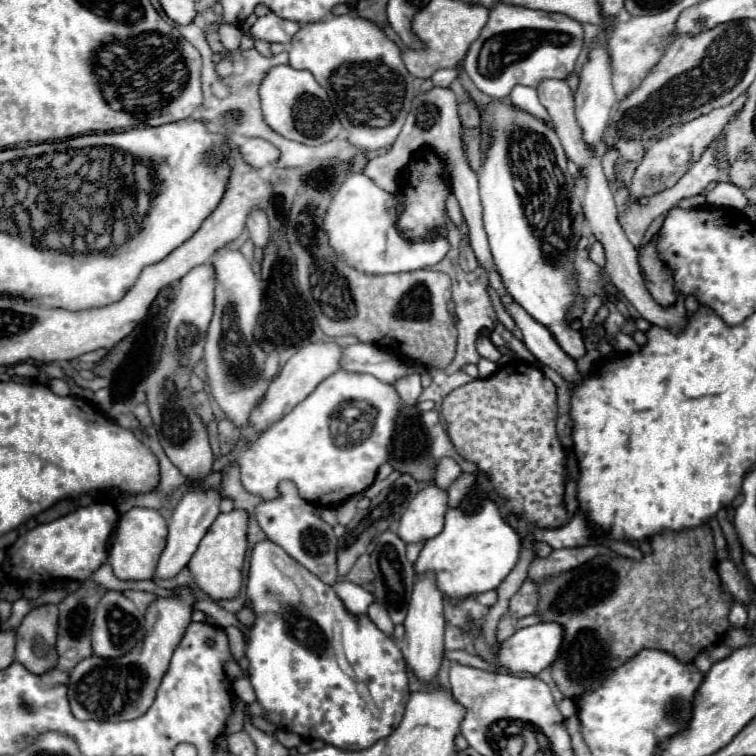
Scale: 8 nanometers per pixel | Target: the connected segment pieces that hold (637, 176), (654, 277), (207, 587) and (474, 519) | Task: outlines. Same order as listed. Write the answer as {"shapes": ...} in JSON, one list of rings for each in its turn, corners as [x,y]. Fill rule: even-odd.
{"shapes":[[[[740,95],[740,97],[738,97],[736,101],[732,101],[730,105],[720,107],[720,109],[714,109],[714,111],[710,111],[710,113],[706,113],[706,115],[694,119],[694,121],[688,121],[686,125],[676,127],[668,137],[664,137],[664,139],[656,141],[654,145],[650,145],[646,157],[642,159],[640,167],[638,167],[636,173],[634,173],[632,185],[628,187],[630,199],[652,197],[652,195],[656,195],[656,193],[660,193],[660,191],[672,187],[672,185],[692,167],[692,163],[696,163],[696,161],[700,159],[700,155],[704,153],[704,149],[720,135],[720,131],[722,131],[726,119],[728,119],[734,111],[738,111],[744,101],[746,101],[746,97]]],[[[654,241],[640,247],[640,269],[642,269],[642,277],[646,283],[646,289],[650,291],[650,295],[654,297],[654,301],[662,307],[670,307],[676,301],[676,291],[674,291],[674,281],[670,277],[670,269],[662,265],[662,261],[658,261],[656,257],[656,249],[654,249]]],[[[234,509],[230,513],[220,513],[188,563],[190,575],[194,583],[198,585],[198,589],[204,591],[214,601],[236,597],[240,591],[242,565],[244,565],[244,555],[246,555],[246,525],[248,525],[246,511]]],[[[482,501],[476,511],[464,507],[448,509],[442,533],[426,541],[414,563],[414,571],[418,575],[434,573],[440,593],[444,595],[444,599],[450,601],[452,607],[456,607],[460,605],[462,599],[496,589],[514,569],[518,555],[520,555],[518,533],[502,521],[496,503]]]]}

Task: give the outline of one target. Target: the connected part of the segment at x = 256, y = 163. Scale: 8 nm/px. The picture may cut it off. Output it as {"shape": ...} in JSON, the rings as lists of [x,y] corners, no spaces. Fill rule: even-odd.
{"shape":[[[248,139],[248,143],[238,145],[238,153],[242,161],[254,169],[266,167],[278,159],[278,149],[262,139]]]}

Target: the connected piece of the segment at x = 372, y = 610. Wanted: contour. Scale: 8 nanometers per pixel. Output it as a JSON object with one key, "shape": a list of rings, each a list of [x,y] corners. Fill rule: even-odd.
{"shape":[[[378,599],[368,607],[368,617],[372,619],[372,623],[374,623],[378,629],[382,629],[386,635],[390,635],[390,637],[392,637],[394,625],[392,625],[392,621],[390,621],[390,617],[388,617],[388,613],[386,613],[384,605],[382,605]]]}

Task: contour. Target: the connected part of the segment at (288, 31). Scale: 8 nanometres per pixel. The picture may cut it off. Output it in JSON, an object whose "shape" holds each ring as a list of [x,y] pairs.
{"shape":[[[268,13],[264,17],[258,17],[256,23],[250,27],[250,37],[254,41],[266,41],[266,43],[290,43],[294,33],[300,29],[296,21],[282,19],[274,13]]]}

